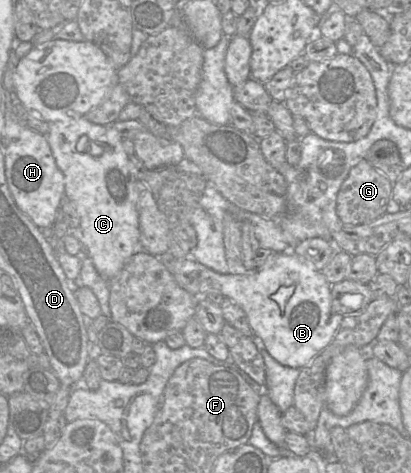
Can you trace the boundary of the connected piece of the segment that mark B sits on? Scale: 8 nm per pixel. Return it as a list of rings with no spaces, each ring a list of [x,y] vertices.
[[[291,252],[274,254],[263,268],[241,275],[216,273],[193,258],[178,259],[170,255],[158,258],[164,261],[177,284],[195,298],[203,298],[207,292],[219,292],[237,304],[245,312],[254,335],[263,341],[268,353],[283,366],[302,369],[309,365],[332,341],[344,318],[331,310],[331,284],[324,275],[307,260]]]

